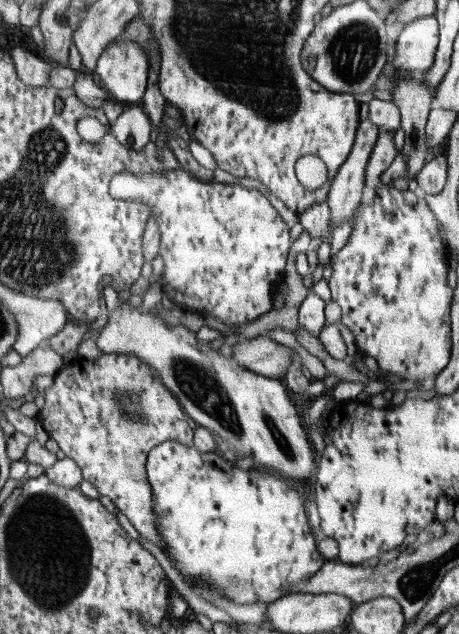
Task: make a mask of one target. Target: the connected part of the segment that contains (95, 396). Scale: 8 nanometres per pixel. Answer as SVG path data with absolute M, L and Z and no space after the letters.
M106 353L106 354L102 354L100 357L97 357L96 359L93 359L93 360L87 360L86 358L82 358L78 356L78 357L72 358L67 364L58 366L53 384L51 385L51 387L49 387L49 389L47 389L47 391L45 391L44 398L45 398L44 406L42 407L42 410L39 410L38 421L41 422L41 424L43 425L43 428L45 429L46 433L48 433L49 437L52 438L54 441L56 441L56 443L59 445L59 448L62 449L62 451L64 451L64 453L66 454L66 457L72 458L74 461L77 461L77 464L80 466L83 479L85 479L86 481L90 481L90 483L92 483L92 485L94 485L94 487L96 487L96 489L99 491L100 495L108 495L108 497L110 497L110 501L113 501L117 509L120 512L122 512L124 515L126 515L126 517L128 517L128 519L130 520L130 523L132 523L132 525L139 531L139 534L141 535L141 537L143 539L148 539L148 541L152 541L152 543L155 543L156 545L158 545L164 551L166 556L171 560L172 567L178 570L178 564L176 564L175 561L173 561L173 559L169 557L169 551L167 551L167 545L163 543L163 539L161 539L161 537L159 536L159 533L157 533L157 529L159 528L159 525L157 525L155 520L155 513L153 513L153 493L151 492L151 485L149 484L149 481L146 475L146 469L145 469L147 457L148 457L148 454L152 451L152 448L156 447L157 445L160 445L161 443L164 443L164 441L172 440L172 441L183 443L184 445L189 445L189 446L193 445L192 439L194 439L195 429L192 429L192 427L190 427L190 425L188 424L189 414L185 414L185 411L181 408L180 402L176 399L176 396L161 382L160 379L158 379L157 377L154 377L154 375L152 374L152 369L150 369L150 367L147 364L144 364L140 358L134 357L132 355L126 355L124 353Z

